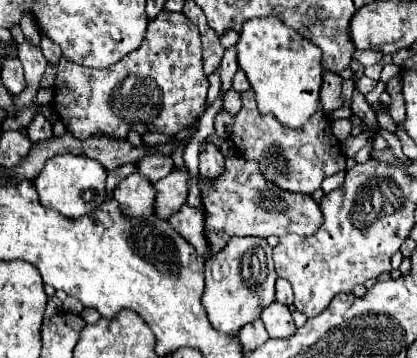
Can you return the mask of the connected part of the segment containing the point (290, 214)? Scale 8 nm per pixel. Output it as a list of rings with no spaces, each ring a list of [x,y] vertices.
[[[228,156],[224,174],[212,184],[200,182],[200,190],[206,216],[206,238],[210,242],[212,254],[220,252],[232,236],[310,236],[322,226],[322,210],[312,196],[292,194],[278,188],[276,184],[266,182],[260,174],[258,162],[254,160]]]

